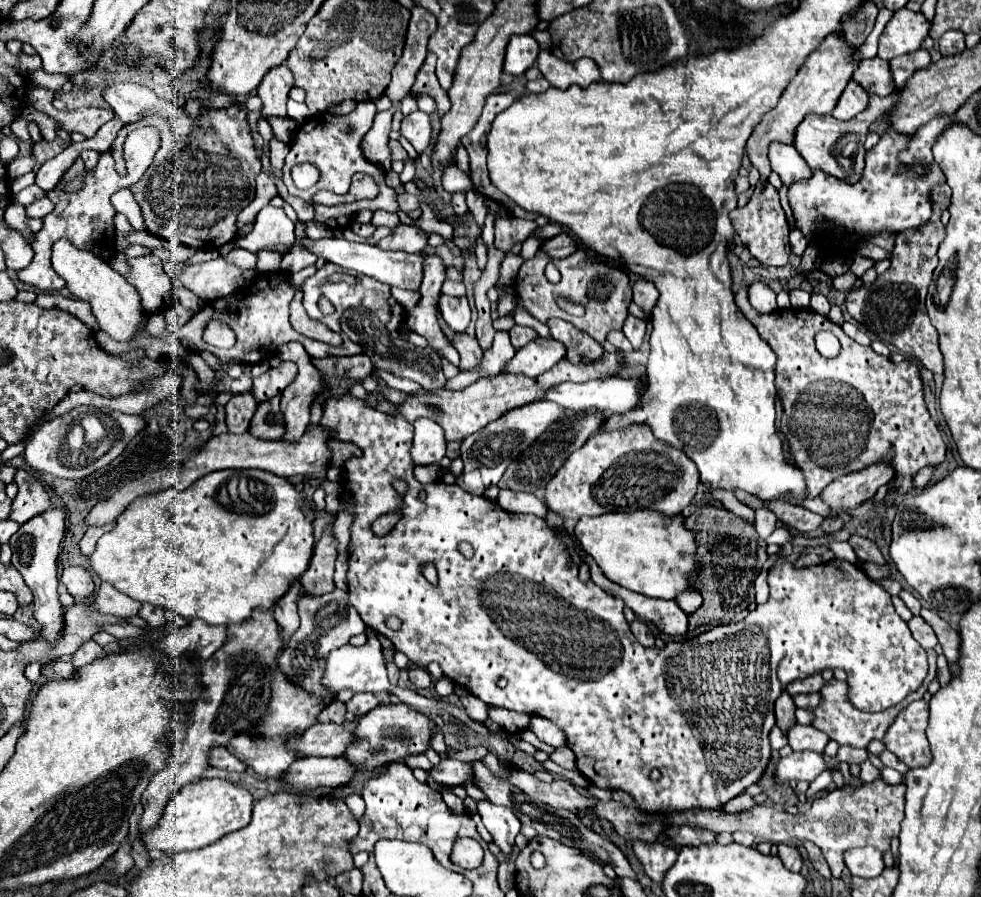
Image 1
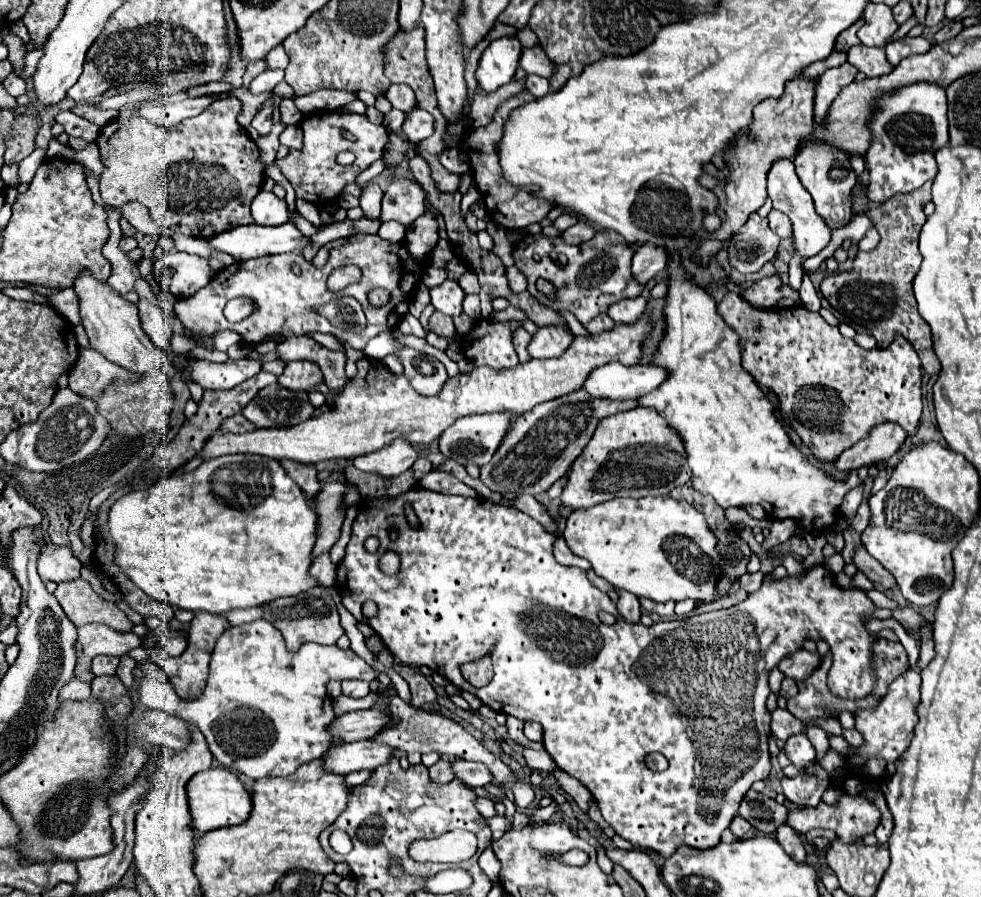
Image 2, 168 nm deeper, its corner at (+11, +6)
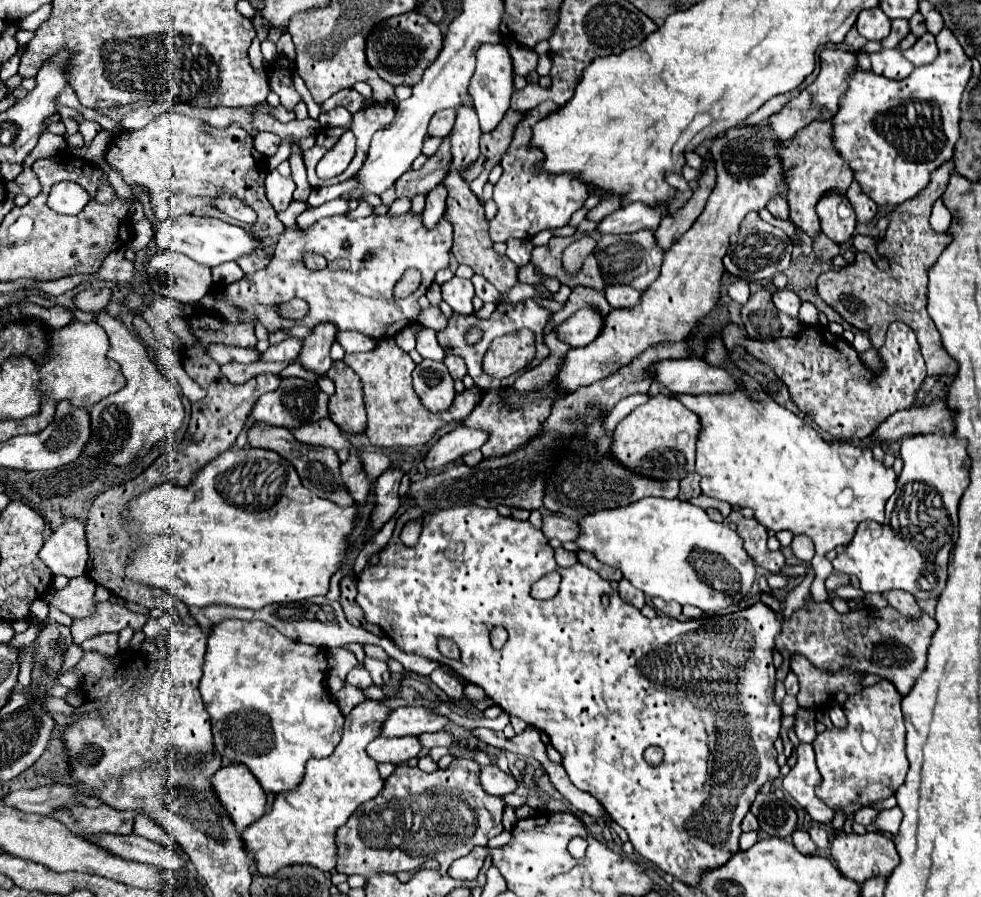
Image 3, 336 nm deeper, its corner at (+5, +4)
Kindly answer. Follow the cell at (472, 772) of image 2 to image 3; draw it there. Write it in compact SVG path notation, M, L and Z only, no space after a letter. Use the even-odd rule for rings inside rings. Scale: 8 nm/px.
M497 765L483 767L479 777L481 777L481 787L489 795L499 795L499 797L501 795L509 795L509 793L517 791L517 787L519 787L519 781L513 775L501 771Z

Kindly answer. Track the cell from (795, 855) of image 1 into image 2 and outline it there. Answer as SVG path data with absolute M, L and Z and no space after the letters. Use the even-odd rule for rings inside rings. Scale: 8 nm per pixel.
M781 825L777 829L777 841L779 841L779 845L785 849L785 853L791 859L795 859L797 863L803 863L805 861L805 855L807 855L805 853L805 845L803 845L801 837L789 825Z

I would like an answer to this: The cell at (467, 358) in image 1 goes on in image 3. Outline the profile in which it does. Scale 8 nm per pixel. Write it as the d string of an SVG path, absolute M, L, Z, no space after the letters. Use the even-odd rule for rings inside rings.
M431 305L431 307L427 307L427 309L421 309L417 323L439 331L443 325L447 325L447 317L441 313L439 307L433 307L433 305Z

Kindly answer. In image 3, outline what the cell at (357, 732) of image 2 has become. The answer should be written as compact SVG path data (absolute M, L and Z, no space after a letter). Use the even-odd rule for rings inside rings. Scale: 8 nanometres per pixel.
M399 707L391 713L391 717L383 723L383 737L405 737L405 735L421 735L431 731L441 731L449 723L447 717L437 715L431 707Z

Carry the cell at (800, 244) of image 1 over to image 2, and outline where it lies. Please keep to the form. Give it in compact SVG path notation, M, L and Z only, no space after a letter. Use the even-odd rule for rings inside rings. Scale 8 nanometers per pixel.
M773 209L767 219L769 219L769 227L771 227L771 231L775 235L779 235L781 239L793 239L793 225L787 219L787 215L783 215L783 213Z

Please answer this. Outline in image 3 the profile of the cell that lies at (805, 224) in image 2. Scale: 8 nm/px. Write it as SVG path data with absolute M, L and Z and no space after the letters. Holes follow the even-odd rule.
M791 289L775 291L773 297L771 297L771 301L773 301L773 305L775 305L779 311L783 311L783 313L787 313L787 315L791 315L791 317L797 317L801 301L799 301L797 293L793 293Z

